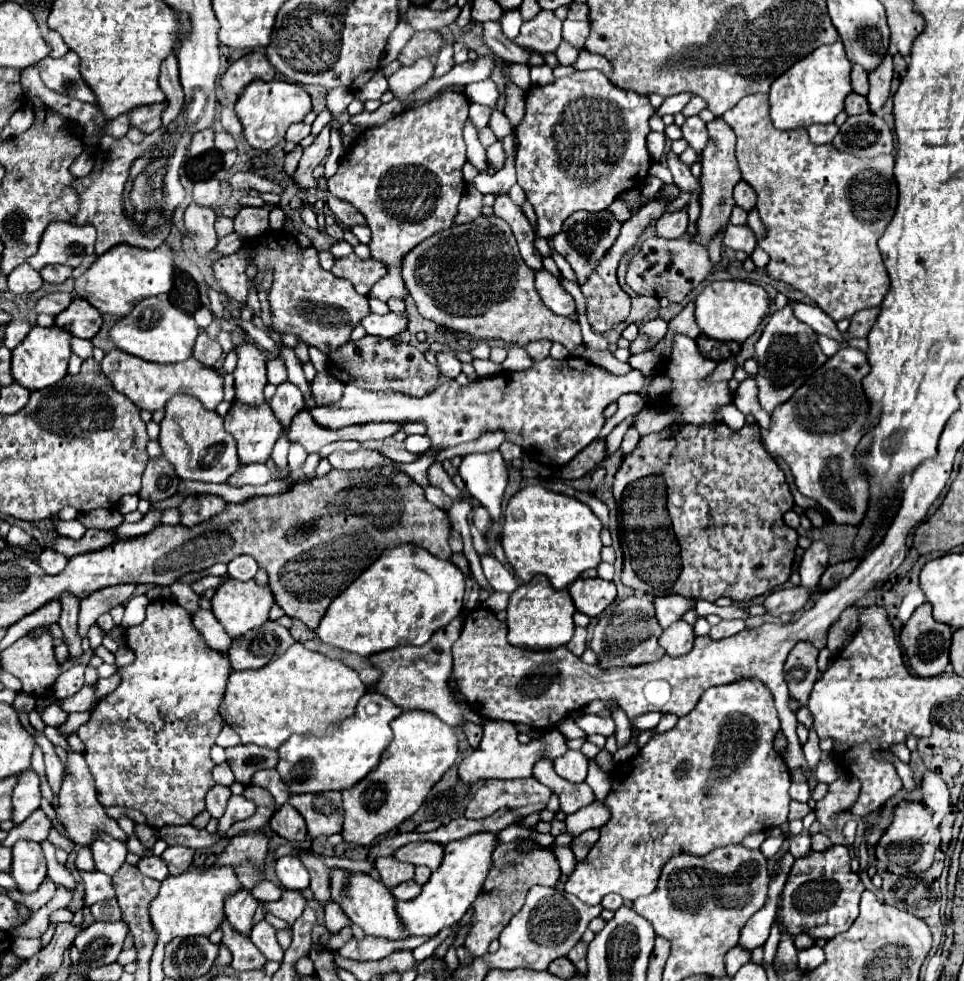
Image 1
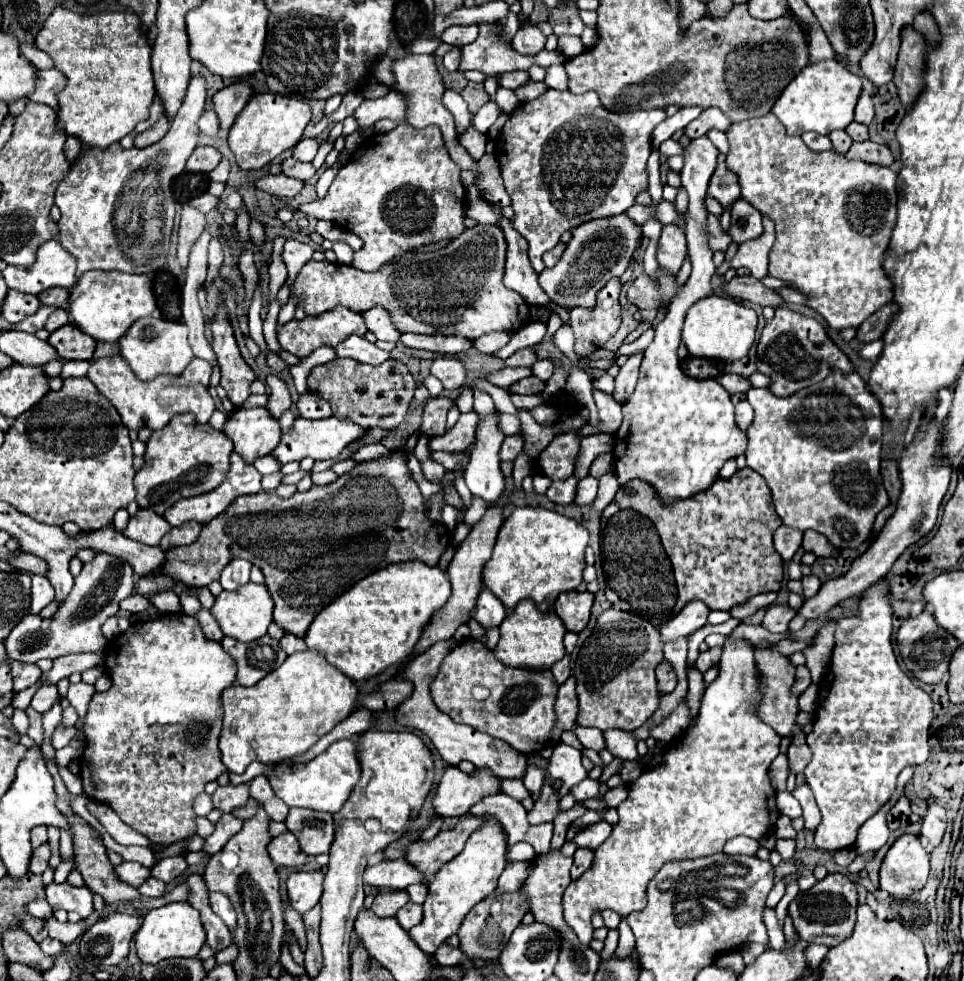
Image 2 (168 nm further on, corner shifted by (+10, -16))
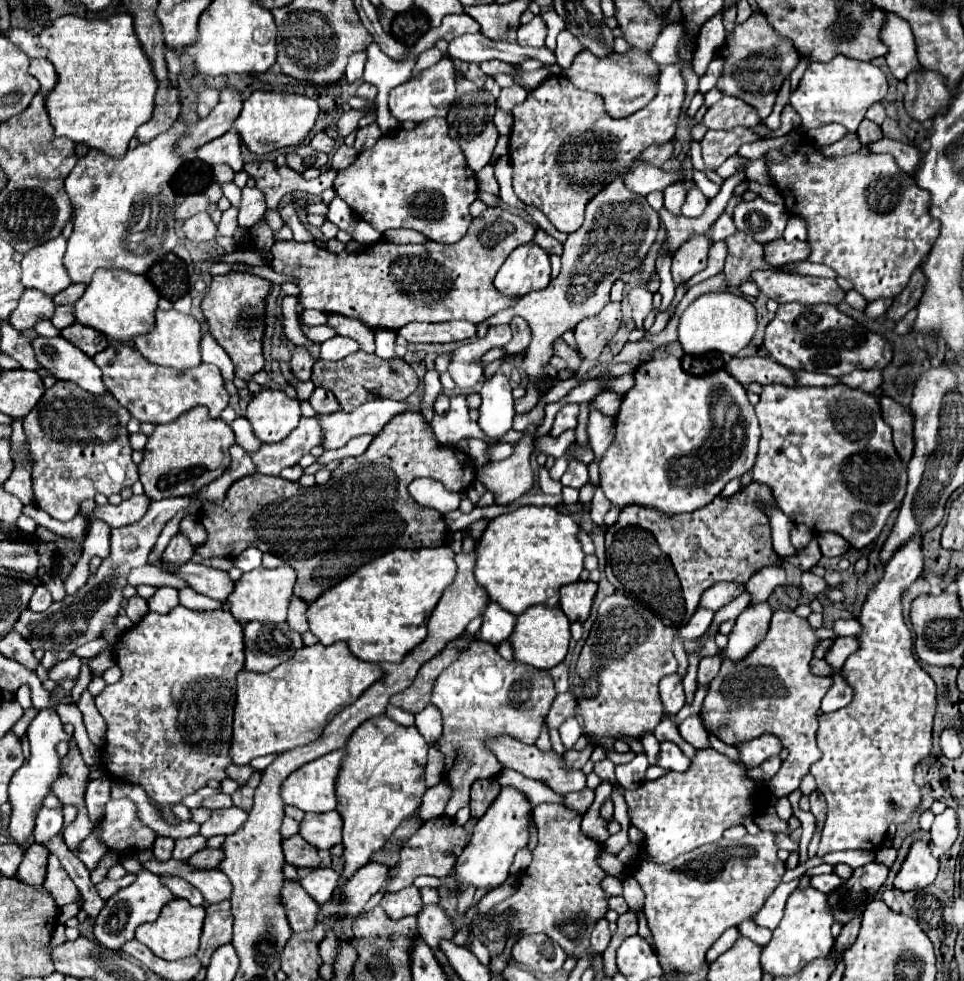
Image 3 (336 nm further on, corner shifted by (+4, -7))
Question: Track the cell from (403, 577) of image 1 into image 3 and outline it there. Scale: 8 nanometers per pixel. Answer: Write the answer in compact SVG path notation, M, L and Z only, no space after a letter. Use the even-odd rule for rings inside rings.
M425 547L417 551L397 549L383 555L381 559L375 559L373 563L367 563L365 567L349 575L349 579L343 579L337 587L333 587L333 591L325 591L321 599L311 603L311 607L307 609L311 633L317 635L323 645L345 641L349 645L349 651L361 661L399 663L413 647L417 647L417 643L421 643L421 639L425 639L427 619L443 591L453 583L457 575L453 555L455 553L451 547Z

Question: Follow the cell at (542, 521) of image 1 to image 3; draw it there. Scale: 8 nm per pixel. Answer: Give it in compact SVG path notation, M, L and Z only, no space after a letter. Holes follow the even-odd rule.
M523 505L515 511L503 513L487 525L481 541L477 543L477 565L475 565L475 579L483 585L489 593L491 601L497 601L503 609L511 611L513 615L521 615L531 605L545 605L555 607L559 603L559 589L567 583L579 581L583 571L585 553L581 549L581 541L577 539L581 527L569 513L561 513L551 505Z

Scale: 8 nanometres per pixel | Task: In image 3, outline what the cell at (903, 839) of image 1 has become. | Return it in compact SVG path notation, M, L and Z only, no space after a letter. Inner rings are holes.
M913 841L899 873L895 875L895 887L901 891L923 889L931 885L937 877L939 861L931 855L931 849L925 841Z

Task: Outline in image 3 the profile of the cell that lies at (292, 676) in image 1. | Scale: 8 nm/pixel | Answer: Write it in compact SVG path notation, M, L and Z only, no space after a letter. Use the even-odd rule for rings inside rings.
M337 641L333 645L309 645L301 647L293 659L281 663L277 671L269 671L269 675L253 675L251 671L241 671L237 675L237 703L235 703L235 719L233 719L233 741L231 741L231 757L235 765L249 765L255 757L269 753L285 753L295 747L307 745L319 739L325 729L325 719L329 721L337 711L357 701L357 697L371 687L377 679L381 679L381 669L375 663L365 663L351 655L345 643Z

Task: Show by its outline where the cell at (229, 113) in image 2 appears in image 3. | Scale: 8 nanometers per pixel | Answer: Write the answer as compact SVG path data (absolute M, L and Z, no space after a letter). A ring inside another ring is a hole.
M233 87L221 89L221 101L217 103L217 107L209 113L209 117L201 119L197 125L191 125L189 135L181 139L181 155L227 133L233 127L237 115L241 113L241 107L243 97L237 89Z

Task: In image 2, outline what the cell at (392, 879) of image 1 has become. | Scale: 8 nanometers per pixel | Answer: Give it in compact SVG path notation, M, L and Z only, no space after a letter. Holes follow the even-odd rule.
M405 890L399 892L381 892L375 896L375 902L371 906L371 910L379 916L379 918L395 918L395 912L399 912L399 908L403 908L403 904L409 902L409 894Z

